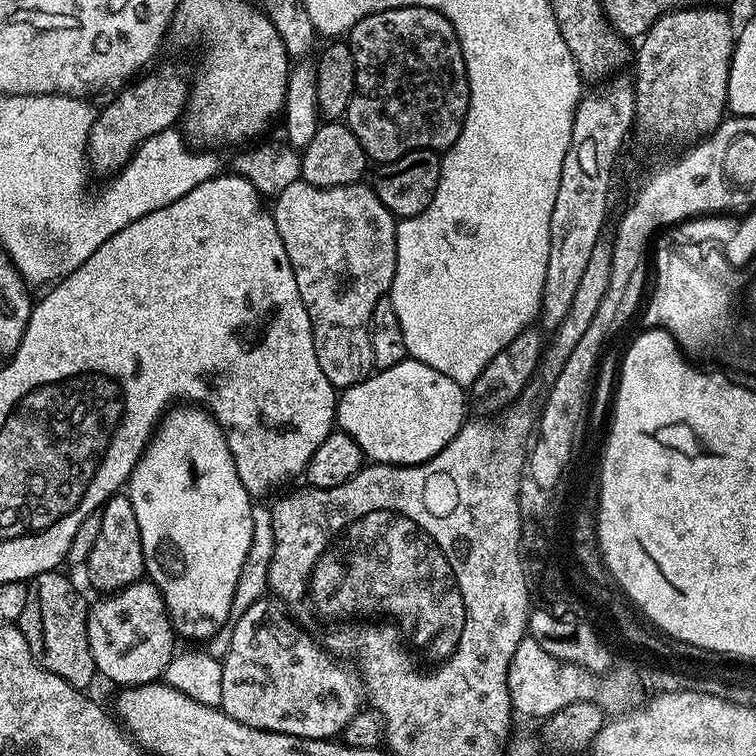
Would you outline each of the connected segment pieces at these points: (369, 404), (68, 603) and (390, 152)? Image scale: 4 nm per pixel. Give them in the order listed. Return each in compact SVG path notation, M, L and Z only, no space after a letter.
M405 358L398 366L381 368L375 375L343 389L336 402L336 424L375 463L421 464L441 452L464 425L464 392L454 378Z
M63 571L43 572L28 584L26 610L22 610L18 627L32 651L32 657L50 674L58 674L70 686L87 689L98 673L88 641L89 601L63 576Z
M387 8L369 16L363 16L352 27L352 31L347 33L346 43L352 48L354 66L356 67L356 89L350 98L350 106L346 113L346 123L352 133L358 138L358 142L362 142L362 146L369 158L376 162L387 162L402 158L419 148L447 150L456 141L468 113L468 75L466 74L466 62L462 54L460 39L456 37L454 26L450 26L450 22L441 12L437 12L434 8Z

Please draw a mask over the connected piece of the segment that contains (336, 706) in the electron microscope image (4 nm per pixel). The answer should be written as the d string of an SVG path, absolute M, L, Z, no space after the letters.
M279 599L259 600L239 613L231 625L230 646L221 663L222 698L219 707L230 718L258 730L274 730L315 740L339 737L356 713L361 711L362 684L355 671L347 672L335 663L339 664L311 632L301 628L292 619L287 607Z

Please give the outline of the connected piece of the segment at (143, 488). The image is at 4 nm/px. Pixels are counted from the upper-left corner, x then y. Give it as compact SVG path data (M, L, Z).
M173 407L165 412L163 420L156 425L148 447L128 479L126 495L134 506L134 518L138 518L147 579L162 594L173 632L183 639L185 636L188 640L207 642L225 631L234 616L234 590L238 590L238 578L254 538L254 500L246 486L242 486L220 423L203 407L184 407L188 408Z

